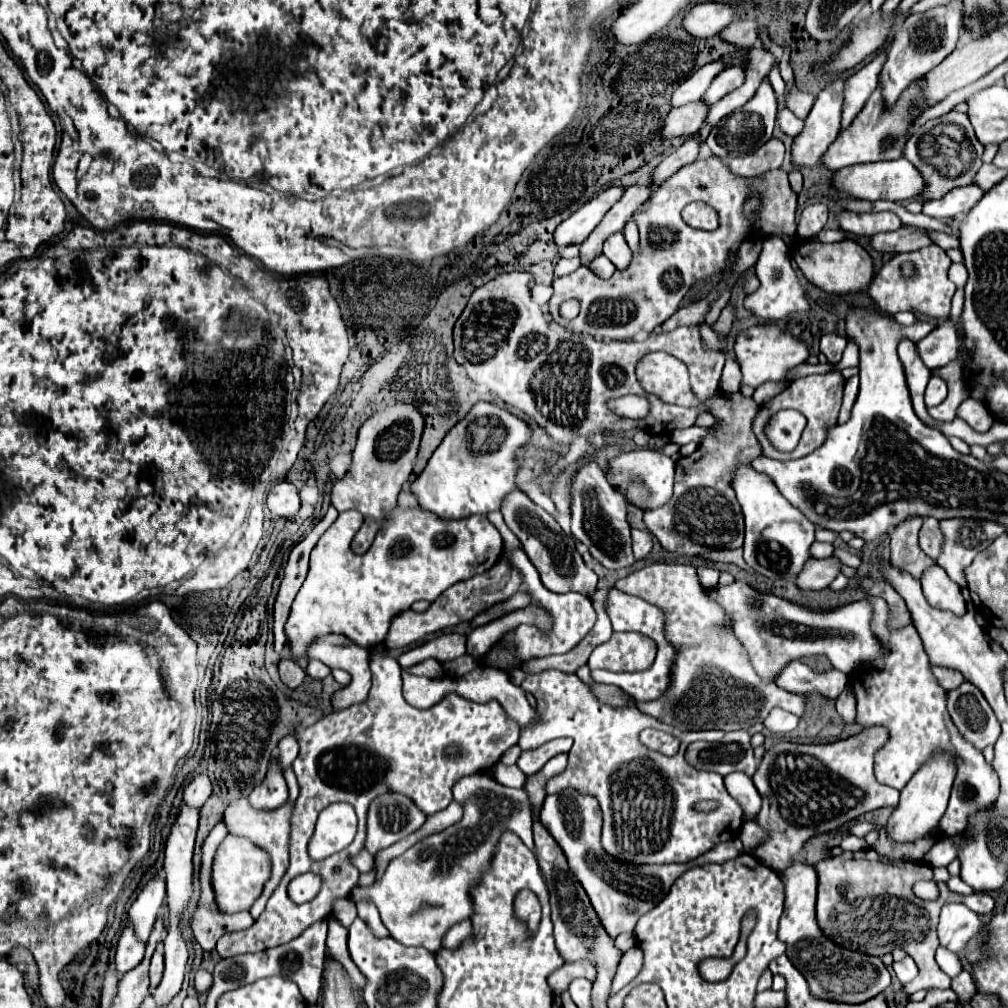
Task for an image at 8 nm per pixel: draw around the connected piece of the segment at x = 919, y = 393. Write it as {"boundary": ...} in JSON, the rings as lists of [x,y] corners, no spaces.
{"boundary":[[[903,338],[899,342],[899,358],[901,358],[903,368],[905,368],[905,378],[907,378],[907,386],[909,386],[909,392],[911,392],[915,414],[927,425],[937,426],[933,419],[927,416],[925,402],[923,402],[923,392],[925,392],[925,386],[927,386],[929,378],[931,378],[931,372],[921,362],[915,344]]]}

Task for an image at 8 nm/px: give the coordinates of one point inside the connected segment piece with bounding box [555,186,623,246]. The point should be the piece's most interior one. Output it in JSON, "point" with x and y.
{"point":[580,224]}

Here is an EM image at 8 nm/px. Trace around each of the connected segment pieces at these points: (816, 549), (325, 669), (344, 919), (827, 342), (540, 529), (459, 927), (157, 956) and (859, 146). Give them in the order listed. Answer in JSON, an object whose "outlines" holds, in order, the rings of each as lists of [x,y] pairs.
{"outlines":[[[[813,542],[813,546],[811,546],[811,554],[813,554],[813,558],[829,558],[829,556],[833,556],[833,544],[829,544],[829,542]]],[[[311,660],[311,662],[309,662],[309,666],[307,666],[307,674],[309,674],[311,678],[323,680],[325,676],[329,676],[329,674],[331,674],[331,668],[329,668],[329,666],[325,666],[321,660]]],[[[337,898],[337,902],[333,902],[333,916],[335,916],[345,928],[349,928],[349,924],[357,918],[357,908],[355,908],[353,902],[343,900],[343,898]]],[[[825,334],[821,338],[821,352],[827,356],[829,362],[839,362],[845,350],[845,344],[847,344],[847,338],[839,334]]],[[[519,490],[509,494],[503,504],[505,506],[501,506],[501,514],[509,530],[519,538],[525,554],[537,568],[543,586],[551,592],[583,592],[585,596],[591,596],[597,588],[597,574],[585,566],[581,554],[575,550],[573,538],[561,530],[555,518]]],[[[461,920],[459,924],[451,926],[451,928],[443,934],[443,946],[445,946],[445,948],[455,948],[455,946],[459,946],[459,942],[463,942],[469,934],[471,934],[471,922],[469,922],[469,920]]],[[[159,944],[150,962],[149,979],[150,979],[150,988],[152,989],[155,989],[159,985],[163,976],[164,956],[163,956],[163,950],[161,950],[161,948],[163,948],[163,946]]],[[[911,82],[905,88],[905,94],[893,104],[885,106],[885,100],[881,98],[881,86],[869,96],[863,110],[857,114],[853,124],[847,130],[841,130],[837,140],[829,146],[829,150],[823,156],[823,164],[829,170],[841,170],[845,166],[863,164],[863,162],[879,162],[879,160],[897,160],[903,156],[905,142],[911,136],[911,128],[915,124],[915,118],[921,114],[921,108],[917,108],[913,114],[905,114],[905,106],[917,98],[917,82]]]]}

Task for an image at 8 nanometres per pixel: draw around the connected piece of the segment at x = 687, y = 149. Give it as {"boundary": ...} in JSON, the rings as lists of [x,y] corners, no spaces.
{"boundary":[[[691,136],[687,138],[677,150],[673,150],[653,172],[653,188],[657,188],[663,180],[667,180],[671,174],[675,174],[675,170],[679,170],[681,166],[693,162],[699,154],[699,148],[701,148],[701,140]]]}

